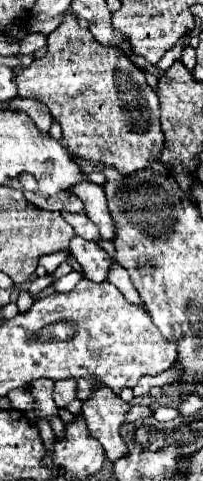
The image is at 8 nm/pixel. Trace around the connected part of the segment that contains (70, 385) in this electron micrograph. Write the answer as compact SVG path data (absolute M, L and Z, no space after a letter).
M60 379L54 383L54 401L60 409L76 399L76 381L74 379Z

